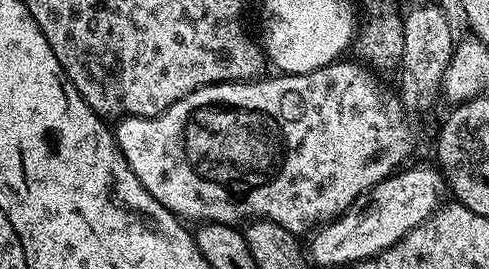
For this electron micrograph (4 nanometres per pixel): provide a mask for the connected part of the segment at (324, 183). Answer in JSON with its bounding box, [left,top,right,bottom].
[113,59,411,235]

